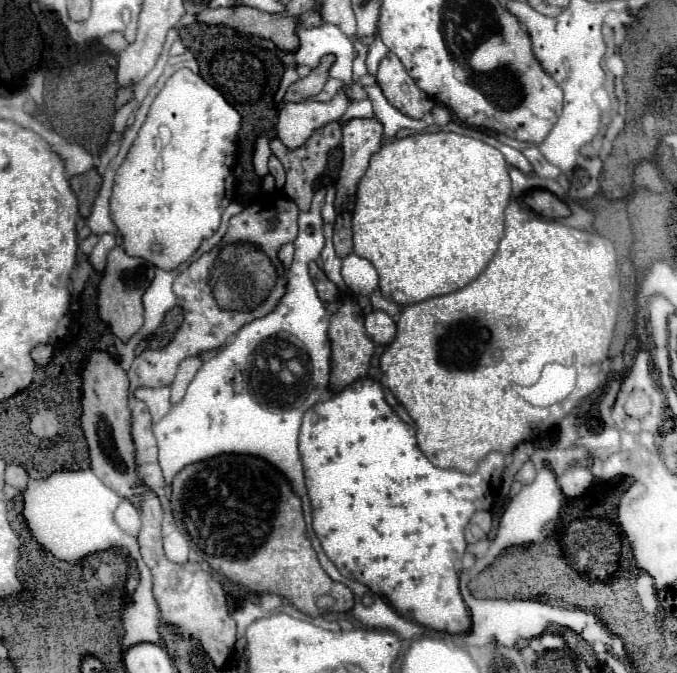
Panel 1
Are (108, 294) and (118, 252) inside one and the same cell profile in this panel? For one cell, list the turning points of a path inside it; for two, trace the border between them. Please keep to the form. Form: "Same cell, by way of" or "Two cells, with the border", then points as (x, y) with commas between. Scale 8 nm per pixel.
Same cell, by way of (114, 273)

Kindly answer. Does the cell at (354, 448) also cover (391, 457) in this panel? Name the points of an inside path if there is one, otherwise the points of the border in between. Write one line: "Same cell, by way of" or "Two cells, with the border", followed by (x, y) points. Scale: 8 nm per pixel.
Same cell, by way of (373, 455)

